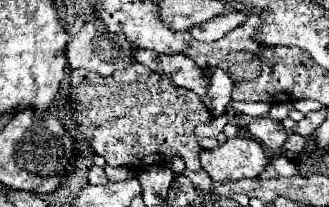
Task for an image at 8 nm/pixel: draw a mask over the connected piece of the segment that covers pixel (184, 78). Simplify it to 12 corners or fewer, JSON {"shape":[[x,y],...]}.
{"shape":[[137,49],[135,61],[175,85],[195,91],[203,105],[209,79],[187,55]]}

